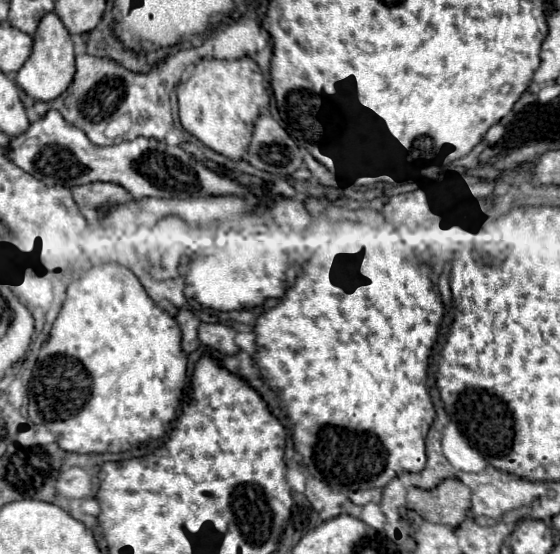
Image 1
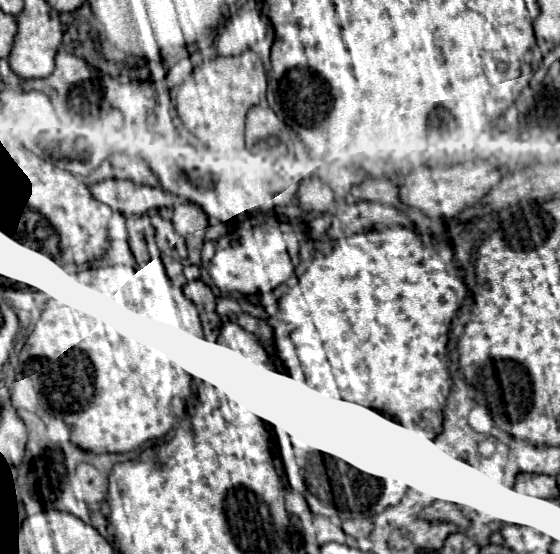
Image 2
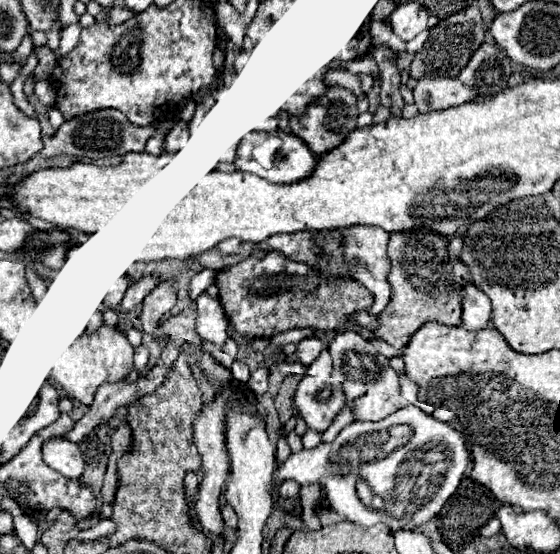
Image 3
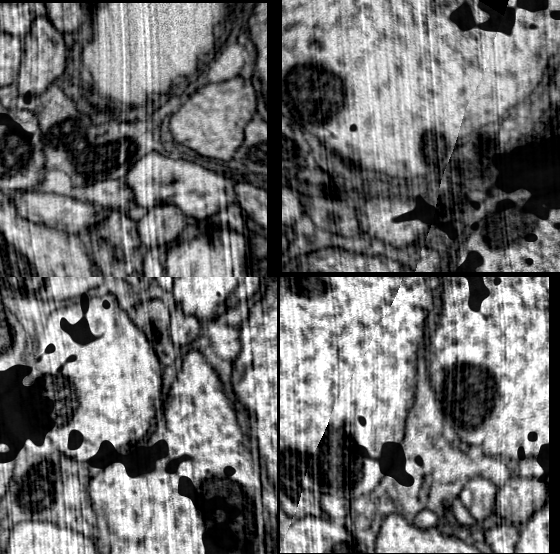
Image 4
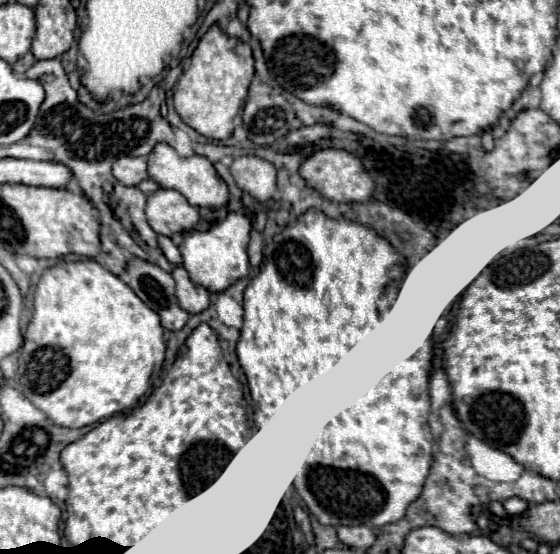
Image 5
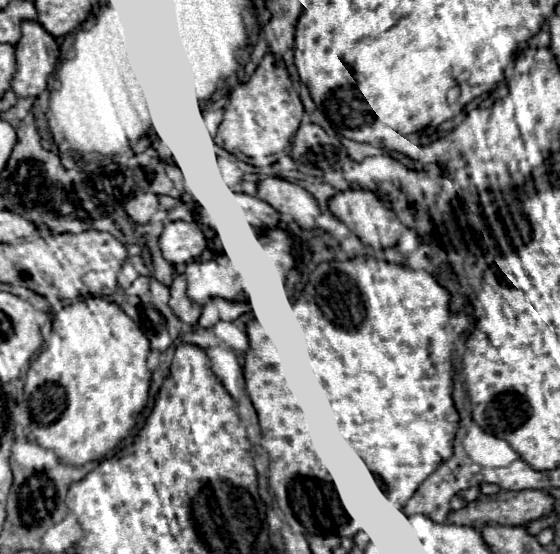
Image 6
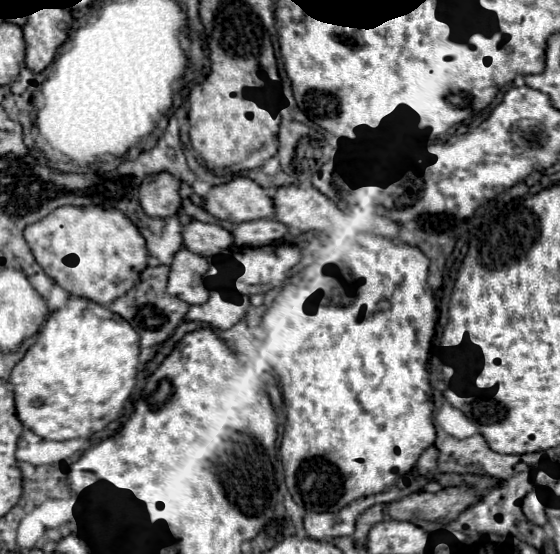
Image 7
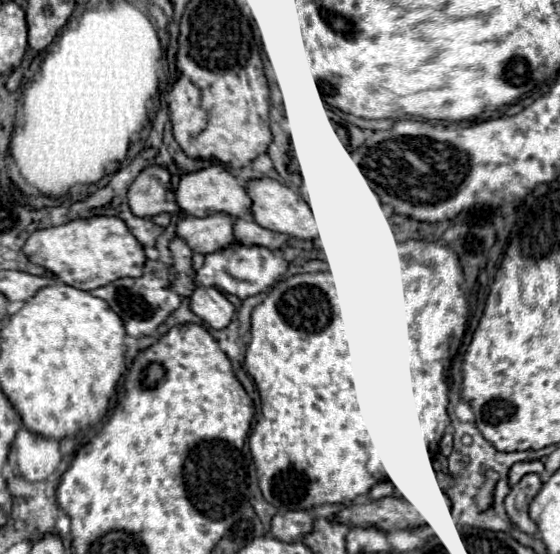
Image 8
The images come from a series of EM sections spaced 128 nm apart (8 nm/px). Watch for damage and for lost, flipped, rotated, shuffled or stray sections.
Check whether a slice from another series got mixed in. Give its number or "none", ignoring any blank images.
3

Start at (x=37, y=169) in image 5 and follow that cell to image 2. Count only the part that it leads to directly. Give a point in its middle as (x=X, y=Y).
(x=126, y=198)

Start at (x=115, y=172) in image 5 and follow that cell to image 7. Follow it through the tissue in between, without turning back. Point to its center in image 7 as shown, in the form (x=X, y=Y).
(x=161, y=197)

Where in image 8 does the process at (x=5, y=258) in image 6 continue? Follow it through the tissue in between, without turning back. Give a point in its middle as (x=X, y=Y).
(x=84, y=254)

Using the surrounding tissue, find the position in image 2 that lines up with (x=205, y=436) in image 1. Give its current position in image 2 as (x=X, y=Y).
(x=206, y=443)

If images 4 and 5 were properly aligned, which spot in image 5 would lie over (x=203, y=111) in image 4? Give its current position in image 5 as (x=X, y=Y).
(x=203, y=79)

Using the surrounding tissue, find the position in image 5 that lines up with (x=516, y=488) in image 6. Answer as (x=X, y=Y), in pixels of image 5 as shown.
(x=525, y=500)

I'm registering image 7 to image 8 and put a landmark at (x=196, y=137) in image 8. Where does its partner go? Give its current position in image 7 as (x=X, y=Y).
(x=211, y=140)

